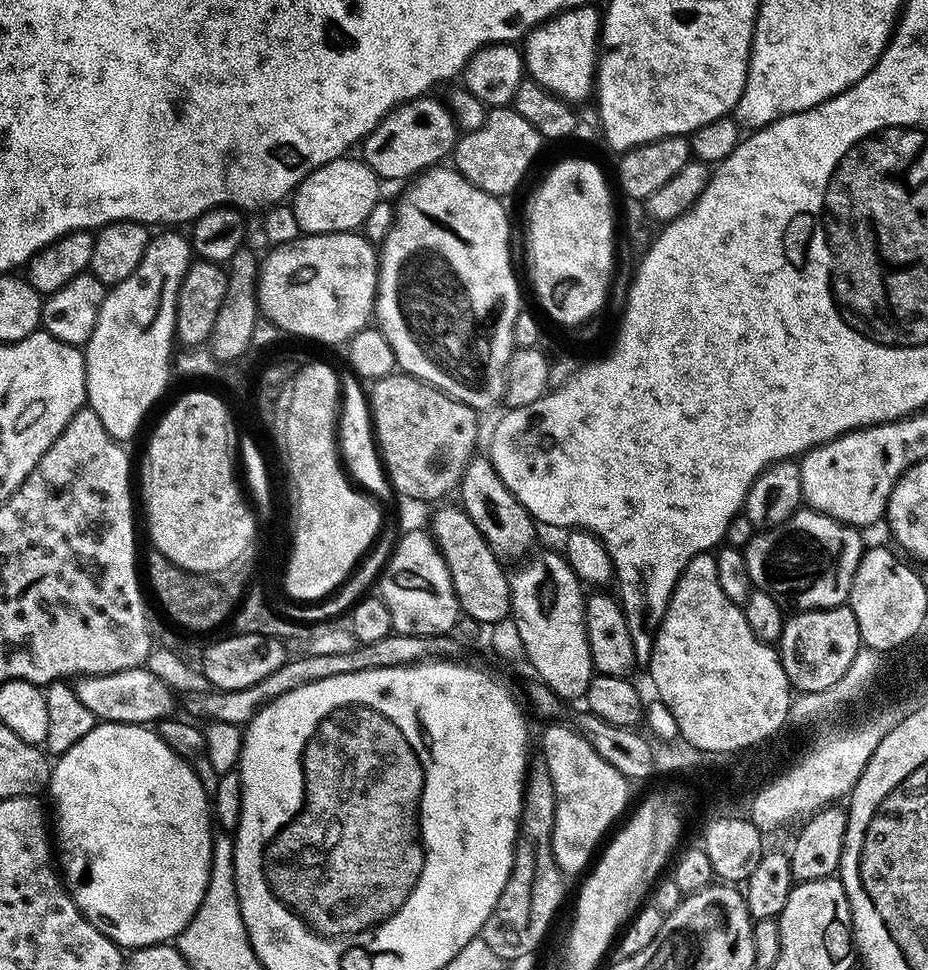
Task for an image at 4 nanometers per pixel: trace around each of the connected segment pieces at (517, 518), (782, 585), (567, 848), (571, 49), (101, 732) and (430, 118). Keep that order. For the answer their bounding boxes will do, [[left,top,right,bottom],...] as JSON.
[[458,454,538,562],[744,512,866,612],[543,723,630,877],[522,8,602,106],[52,723,214,950],[362,98,462,182]]

